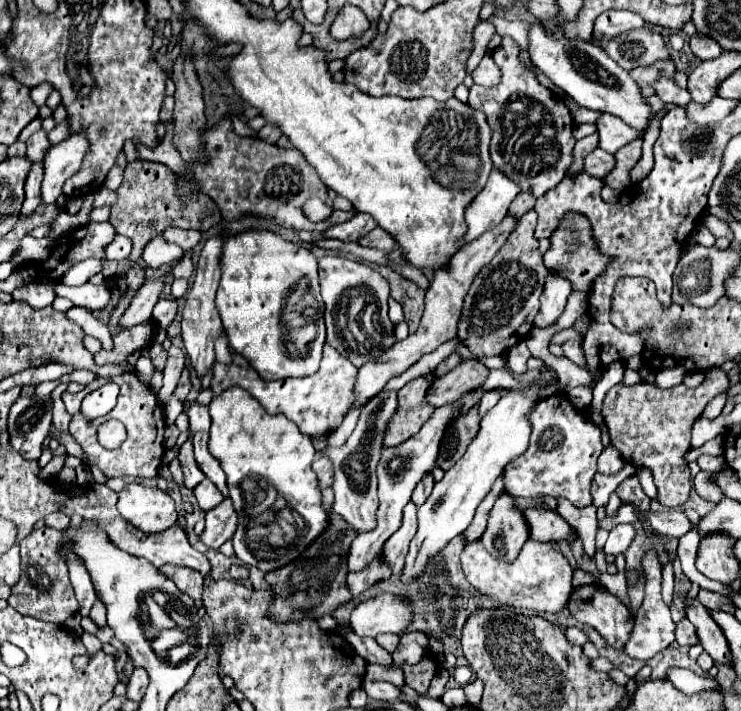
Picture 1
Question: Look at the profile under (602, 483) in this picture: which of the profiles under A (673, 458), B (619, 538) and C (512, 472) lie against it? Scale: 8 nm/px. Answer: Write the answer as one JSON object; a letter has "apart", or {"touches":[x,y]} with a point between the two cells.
{"A":{"touches":[632,464]},"B":"apart","C":{"touches":[591,487]}}

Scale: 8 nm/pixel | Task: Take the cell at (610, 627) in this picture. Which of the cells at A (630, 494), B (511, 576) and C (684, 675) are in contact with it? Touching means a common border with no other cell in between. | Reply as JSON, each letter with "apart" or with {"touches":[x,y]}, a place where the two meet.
{"A":"apart","B":{"touches":[568,596]},"C":"apart"}

